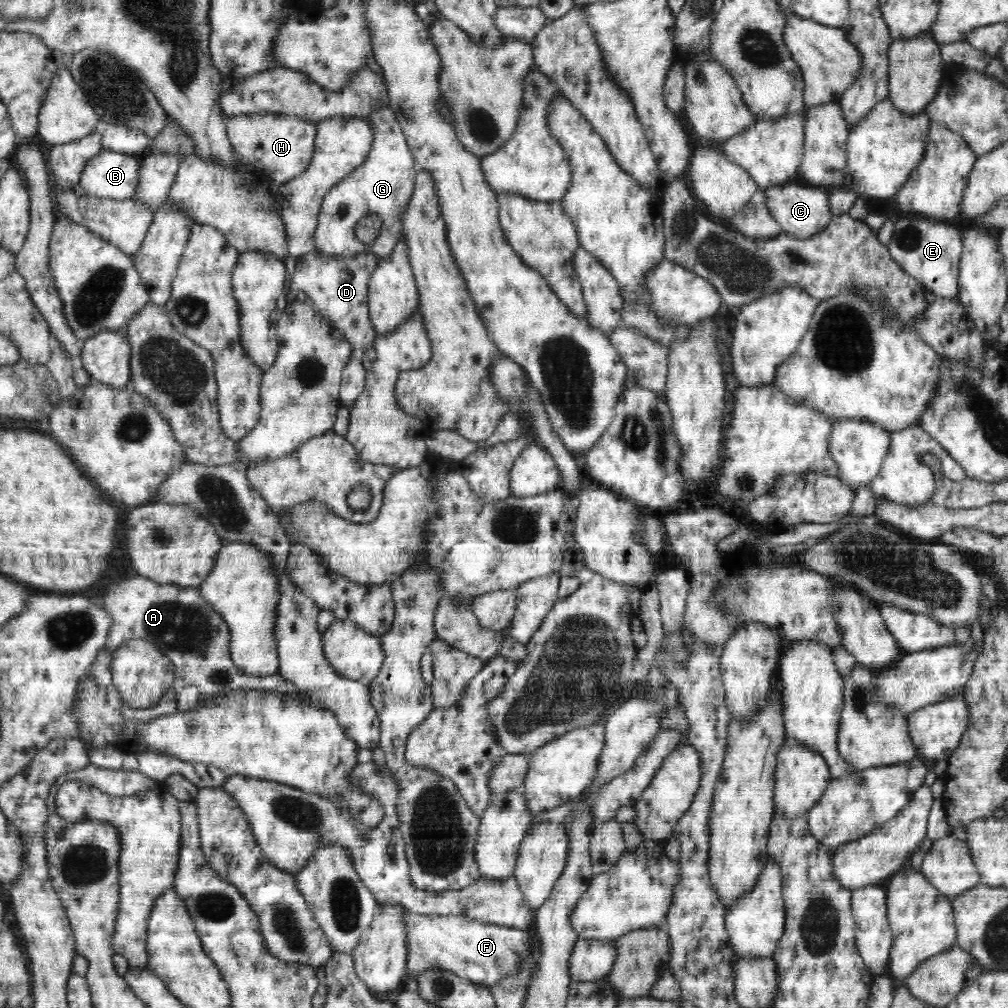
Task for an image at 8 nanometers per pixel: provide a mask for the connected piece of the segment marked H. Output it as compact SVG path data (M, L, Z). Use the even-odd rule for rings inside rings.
M242 113L223 116L229 141L235 152L246 158L260 174L272 179L273 188L279 189L310 165L314 154L317 124L294 115L276 113Z

